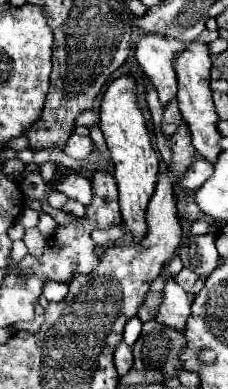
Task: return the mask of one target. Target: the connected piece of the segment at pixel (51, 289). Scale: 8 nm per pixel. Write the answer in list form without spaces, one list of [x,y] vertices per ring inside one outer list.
[[[47,283],[43,289],[43,297],[47,301],[63,301],[67,295],[67,285],[65,283]]]

